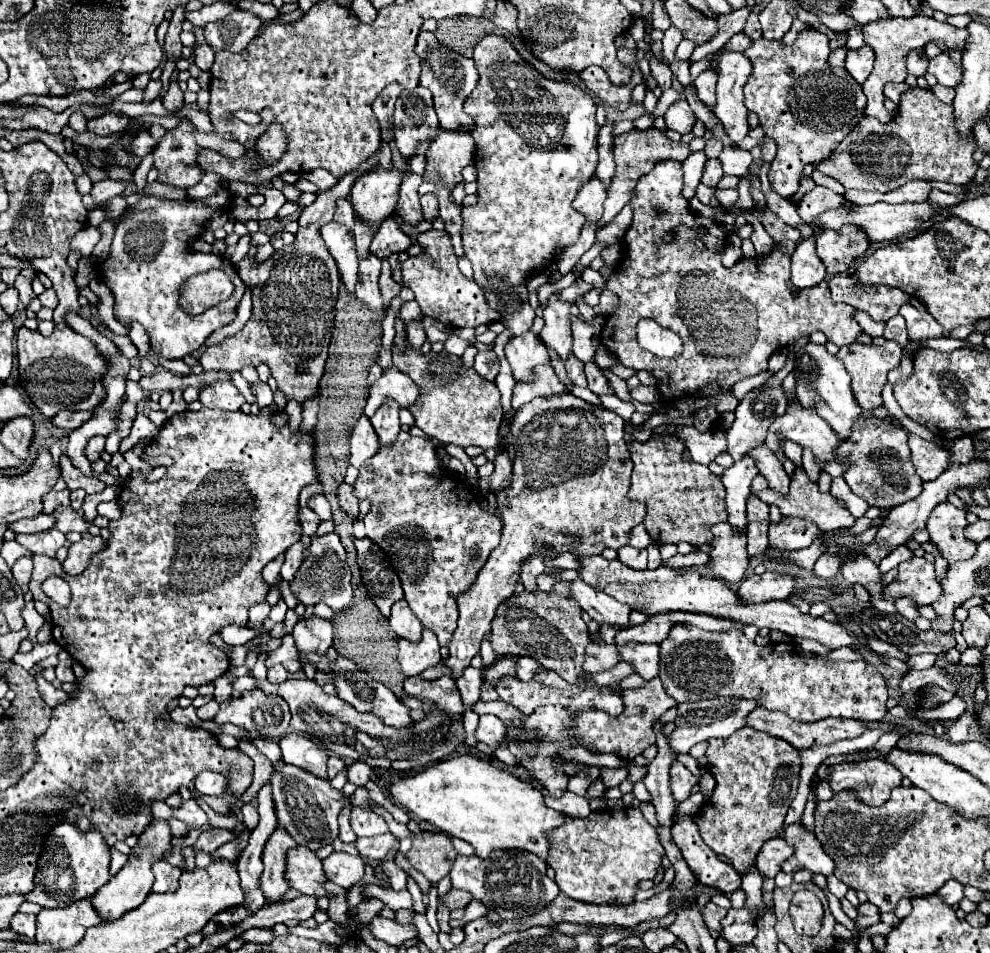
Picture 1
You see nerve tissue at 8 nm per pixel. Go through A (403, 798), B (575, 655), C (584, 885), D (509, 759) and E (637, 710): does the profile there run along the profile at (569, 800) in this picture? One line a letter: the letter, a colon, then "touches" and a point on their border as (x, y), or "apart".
A: touches (552, 808)
B: apart
C: touches (579, 817)
D: apart
E: touches (554, 795)

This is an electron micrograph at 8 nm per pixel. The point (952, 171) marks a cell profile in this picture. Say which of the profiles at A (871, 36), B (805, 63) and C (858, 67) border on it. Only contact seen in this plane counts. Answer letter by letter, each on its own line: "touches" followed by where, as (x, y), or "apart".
A: touches (878, 118)
B: touches (843, 139)
C: apart

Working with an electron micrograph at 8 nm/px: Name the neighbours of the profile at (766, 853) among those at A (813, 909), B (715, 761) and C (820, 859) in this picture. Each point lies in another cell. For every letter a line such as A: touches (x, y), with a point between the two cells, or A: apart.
A: apart
B: touches (761, 847)
C: touches (792, 852)

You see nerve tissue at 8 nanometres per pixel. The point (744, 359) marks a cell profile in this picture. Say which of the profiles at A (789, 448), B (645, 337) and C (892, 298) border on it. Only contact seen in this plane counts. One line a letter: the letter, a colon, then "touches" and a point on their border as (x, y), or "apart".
A: apart
B: touches (663, 326)
C: touches (839, 301)

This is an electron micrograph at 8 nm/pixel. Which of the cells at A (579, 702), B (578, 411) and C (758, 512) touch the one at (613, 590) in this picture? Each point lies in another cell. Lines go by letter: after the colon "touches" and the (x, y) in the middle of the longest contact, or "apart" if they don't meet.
A: apart
B: touches (590, 554)
C: apart

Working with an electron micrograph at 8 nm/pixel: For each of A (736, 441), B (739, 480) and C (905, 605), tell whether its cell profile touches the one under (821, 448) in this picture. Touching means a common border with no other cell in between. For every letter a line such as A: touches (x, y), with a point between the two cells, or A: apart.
A: touches (784, 406)
B: apart
C: apart

